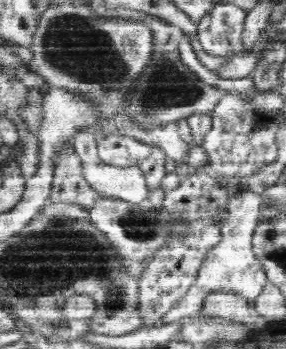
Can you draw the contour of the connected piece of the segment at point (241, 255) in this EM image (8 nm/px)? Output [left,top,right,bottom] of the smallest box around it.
[165,189,268,323]

